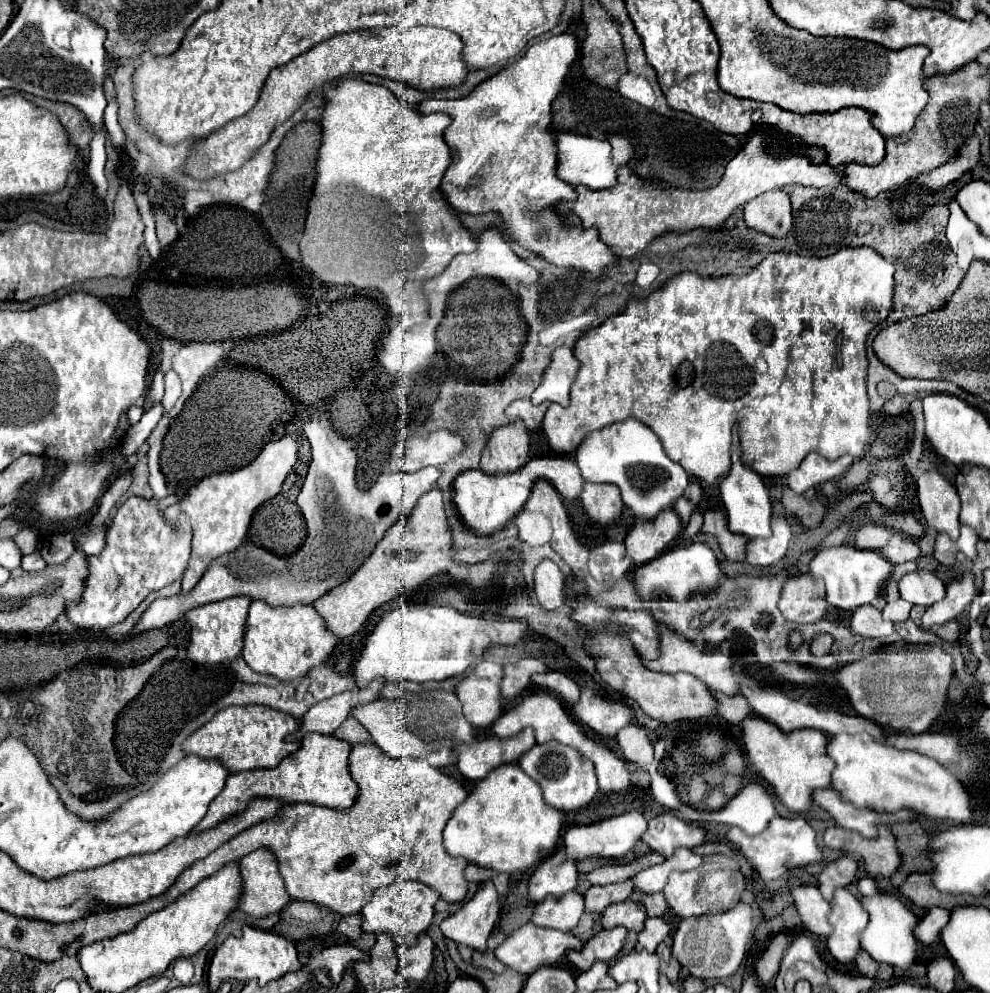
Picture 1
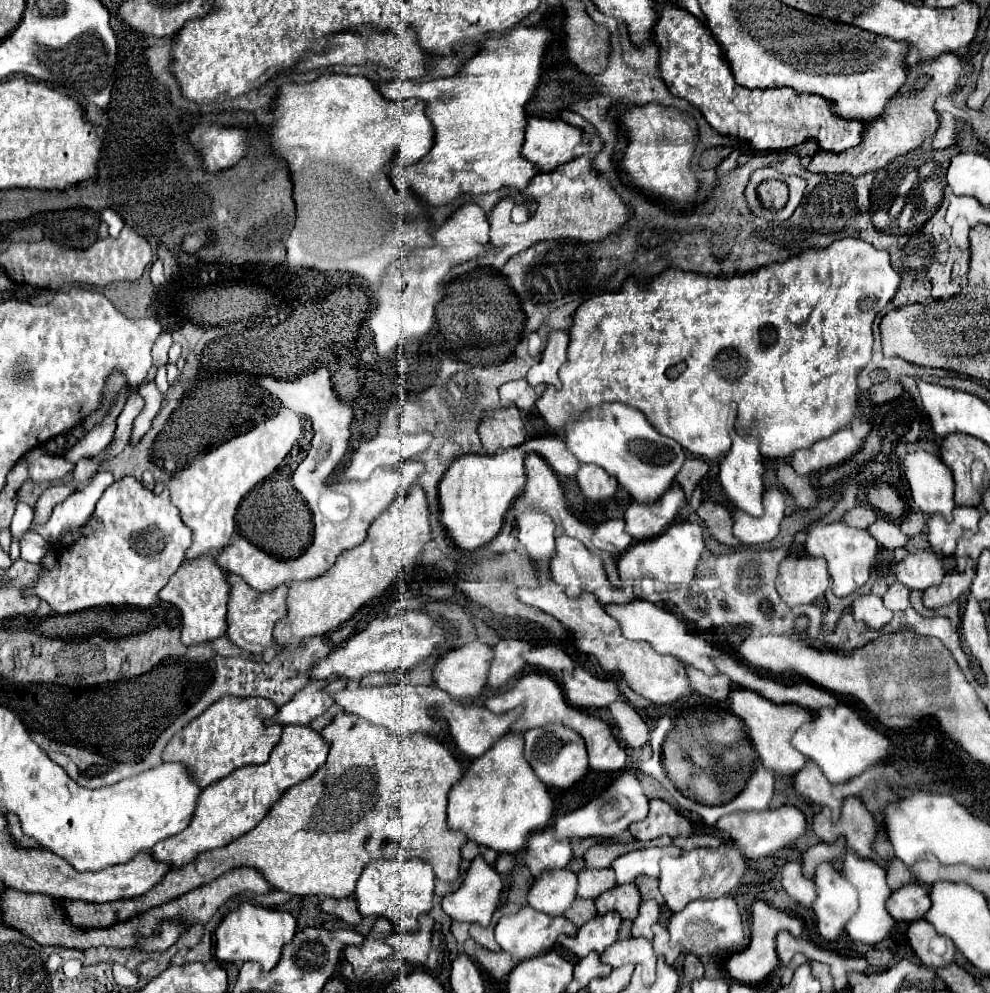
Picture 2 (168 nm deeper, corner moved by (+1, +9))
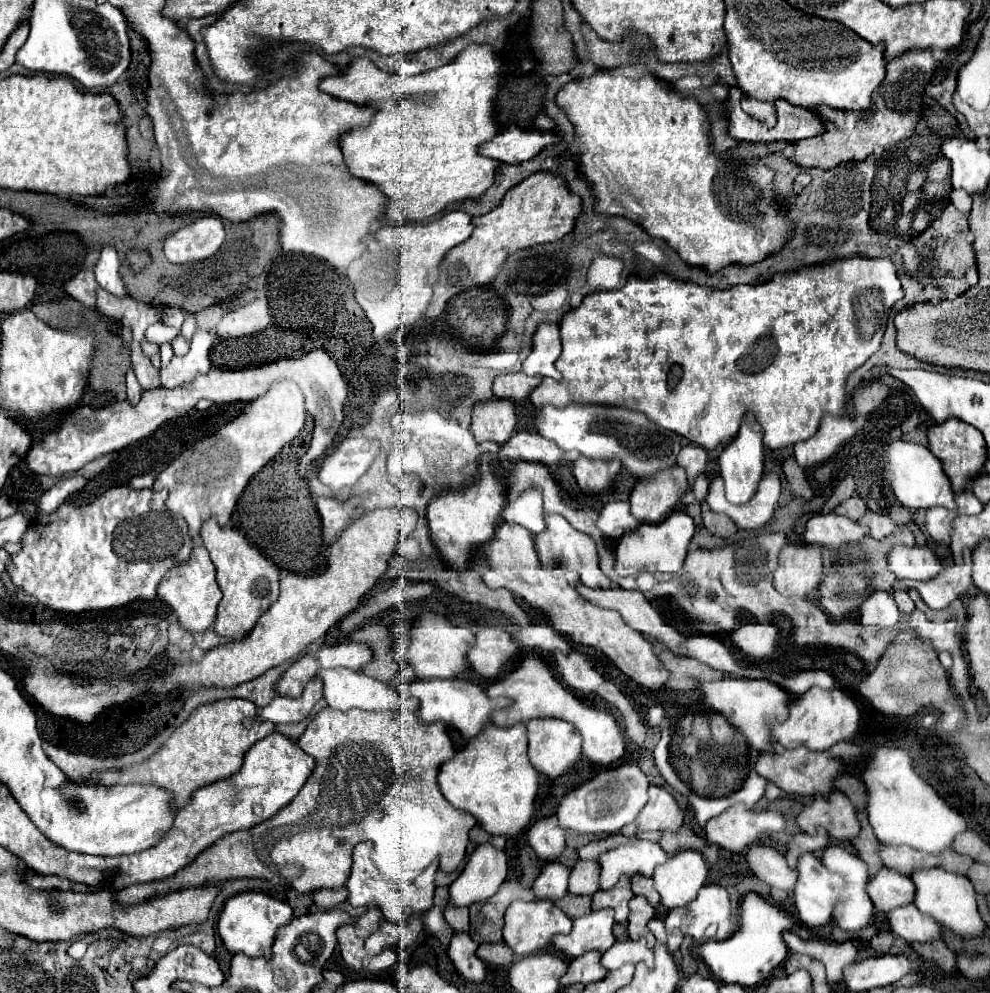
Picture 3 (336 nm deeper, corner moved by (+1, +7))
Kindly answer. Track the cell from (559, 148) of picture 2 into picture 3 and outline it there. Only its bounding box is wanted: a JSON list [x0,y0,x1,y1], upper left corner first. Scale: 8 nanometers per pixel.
[482,125,560,163]

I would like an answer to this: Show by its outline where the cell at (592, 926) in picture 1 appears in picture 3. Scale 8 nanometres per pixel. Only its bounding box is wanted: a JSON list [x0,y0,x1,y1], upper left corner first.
[556,893,592,921]

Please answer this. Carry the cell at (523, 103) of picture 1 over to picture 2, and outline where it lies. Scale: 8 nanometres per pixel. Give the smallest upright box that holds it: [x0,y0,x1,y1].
[378,27,552,205]

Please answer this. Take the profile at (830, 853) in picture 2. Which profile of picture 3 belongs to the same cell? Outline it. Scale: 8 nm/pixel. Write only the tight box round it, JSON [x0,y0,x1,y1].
[786,827,828,869]

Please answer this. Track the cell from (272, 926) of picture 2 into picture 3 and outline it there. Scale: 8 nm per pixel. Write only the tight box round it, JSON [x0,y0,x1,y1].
[218,891,292,957]

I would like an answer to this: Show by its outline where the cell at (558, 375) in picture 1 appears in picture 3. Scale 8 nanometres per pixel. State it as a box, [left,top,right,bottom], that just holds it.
[522,323,562,379]

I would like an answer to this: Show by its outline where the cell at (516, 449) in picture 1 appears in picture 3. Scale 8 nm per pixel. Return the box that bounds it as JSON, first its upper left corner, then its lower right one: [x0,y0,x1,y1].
[472,399,516,443]

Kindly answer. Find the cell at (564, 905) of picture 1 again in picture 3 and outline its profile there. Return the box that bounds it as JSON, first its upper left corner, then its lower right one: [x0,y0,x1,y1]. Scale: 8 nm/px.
[532,863,570,901]

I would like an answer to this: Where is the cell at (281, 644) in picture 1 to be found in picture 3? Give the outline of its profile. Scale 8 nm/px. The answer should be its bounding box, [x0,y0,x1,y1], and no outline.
[200,519,280,641]

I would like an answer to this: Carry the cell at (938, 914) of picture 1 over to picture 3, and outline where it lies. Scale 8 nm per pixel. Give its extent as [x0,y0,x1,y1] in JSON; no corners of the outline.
[866,867,914,911]

